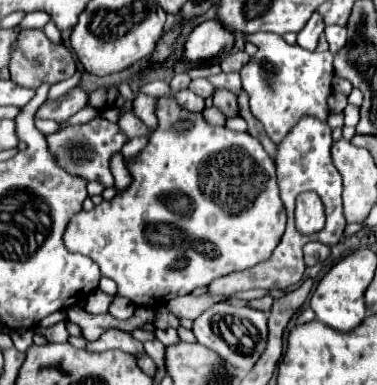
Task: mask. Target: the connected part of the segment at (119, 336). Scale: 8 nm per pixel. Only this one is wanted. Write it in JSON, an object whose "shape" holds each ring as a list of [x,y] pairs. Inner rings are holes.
{"shape":[[[110,329],[106,331],[98,341],[94,343],[88,343],[86,347],[88,351],[108,351],[108,349],[120,349],[120,351],[128,351],[130,355],[138,355],[138,353],[144,353],[144,347],[140,341],[136,341],[130,333],[126,331],[116,331],[116,329]]]}

